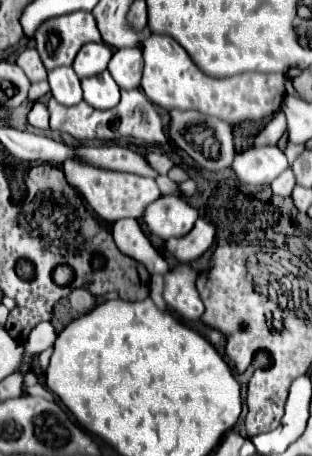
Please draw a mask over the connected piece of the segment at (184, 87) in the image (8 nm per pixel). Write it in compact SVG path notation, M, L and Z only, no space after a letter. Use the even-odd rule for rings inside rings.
M150 34L142 42L144 54L144 94L164 110L198 110L206 116L224 120L230 126L240 122L256 122L276 114L284 100L284 74L238 74L232 78L210 78L206 76L188 56L180 44L164 34Z

